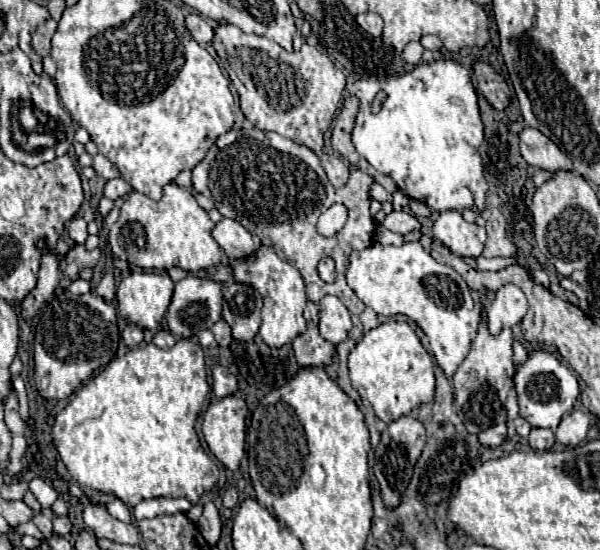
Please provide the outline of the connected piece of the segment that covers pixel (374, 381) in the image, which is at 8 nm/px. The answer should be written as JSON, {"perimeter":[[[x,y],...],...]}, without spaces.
{"perimeter":[[[389,320],[365,332],[361,342],[357,342],[349,354],[349,372],[353,388],[361,394],[361,400],[369,402],[377,418],[387,424],[411,414],[421,404],[433,400],[435,394],[433,360],[407,322]]]}

